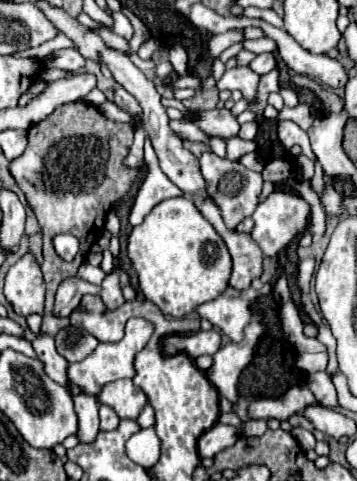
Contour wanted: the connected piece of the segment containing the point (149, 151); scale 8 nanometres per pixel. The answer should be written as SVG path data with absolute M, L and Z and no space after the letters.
M146 139L144 145L144 159L148 163L148 173L140 185L140 191L136 195L134 207L130 211L130 225L136 227L142 223L142 219L164 199L170 197L178 197L178 195L186 195L182 189L178 189L168 175L158 167L158 157L150 145L150 141Z

